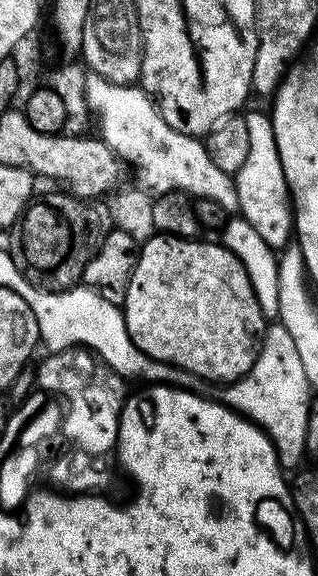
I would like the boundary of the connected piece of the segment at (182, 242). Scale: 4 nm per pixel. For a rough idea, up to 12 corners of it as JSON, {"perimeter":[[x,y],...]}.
{"perimeter":[[155,234],[135,346],[204,380],[252,370],[268,320],[222,242]]}

